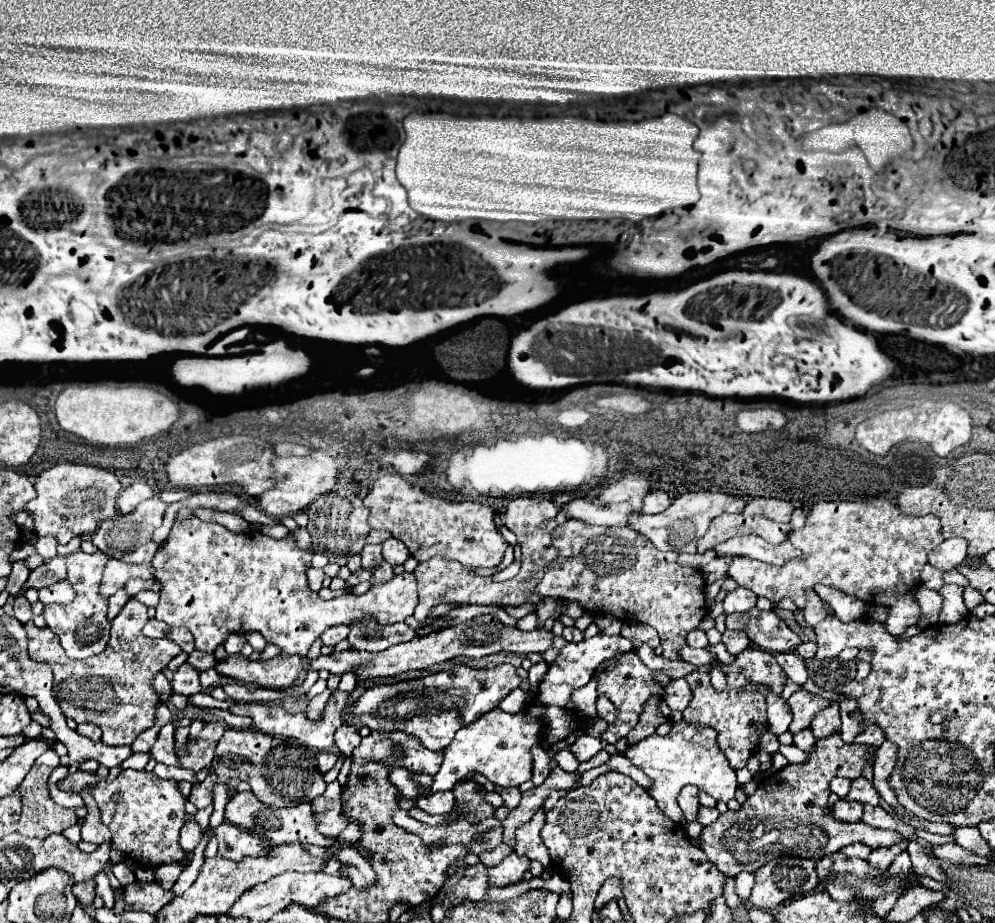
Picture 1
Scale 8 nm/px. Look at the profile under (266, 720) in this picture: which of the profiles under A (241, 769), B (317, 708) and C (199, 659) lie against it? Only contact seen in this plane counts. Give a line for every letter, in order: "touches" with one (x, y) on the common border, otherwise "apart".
A: touches (285, 738)
B: touches (322, 711)
C: apart

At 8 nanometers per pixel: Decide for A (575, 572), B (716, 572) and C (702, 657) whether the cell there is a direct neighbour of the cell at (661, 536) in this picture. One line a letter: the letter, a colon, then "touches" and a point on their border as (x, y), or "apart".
A: touches (657, 548)
B: apart
C: apart

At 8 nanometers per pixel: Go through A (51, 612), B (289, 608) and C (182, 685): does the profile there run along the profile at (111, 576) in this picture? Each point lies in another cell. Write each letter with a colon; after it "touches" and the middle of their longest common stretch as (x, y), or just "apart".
A: touches (101, 580)
B: touches (153, 570)
C: apart

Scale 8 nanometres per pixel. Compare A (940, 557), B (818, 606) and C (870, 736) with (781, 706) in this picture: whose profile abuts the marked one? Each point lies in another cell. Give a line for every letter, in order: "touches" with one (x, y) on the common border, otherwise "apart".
A: apart
B: apart
C: apart

